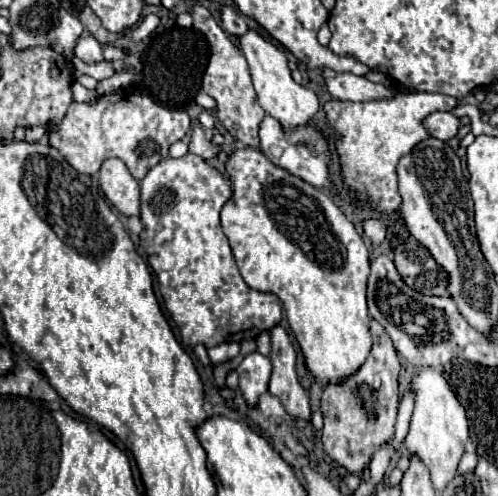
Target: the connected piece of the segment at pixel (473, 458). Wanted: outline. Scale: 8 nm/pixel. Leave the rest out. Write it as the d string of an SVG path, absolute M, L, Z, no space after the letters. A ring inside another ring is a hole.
M471 447L471 449L467 449L467 453L461 457L461 461L459 461L459 475L465 475L465 473L469 473L469 471L473 471L475 469L475 465L477 465L477 451Z

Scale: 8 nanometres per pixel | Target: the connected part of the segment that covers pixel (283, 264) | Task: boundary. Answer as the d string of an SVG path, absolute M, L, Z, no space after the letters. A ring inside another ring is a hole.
M235 149L225 163L225 175L231 181L233 193L221 209L221 225L231 243L243 281L251 289L273 293L281 299L291 331L305 355L307 369L317 381L337 383L355 373L371 349L365 301L369 251L355 231L355 225L347 221L327 193L293 177L279 165L273 165L259 149Z

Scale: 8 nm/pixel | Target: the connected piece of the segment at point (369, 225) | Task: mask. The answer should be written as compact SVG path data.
M371 217L371 219L363 221L363 233L371 239L373 245L379 245L379 243L383 243L383 239L387 235L387 225L381 217Z

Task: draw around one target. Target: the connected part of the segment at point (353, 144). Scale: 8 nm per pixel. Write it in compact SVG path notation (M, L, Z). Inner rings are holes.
M399 91L397 97L389 101L327 101L325 113L335 133L339 135L337 151L343 165L343 179L349 187L357 191L359 197L365 197L367 205L373 203L381 215L389 215L399 209L401 197L397 193L397 173L395 165L399 157L407 155L417 143L429 137L423 121L429 113L451 111L461 101L441 93L427 91Z

